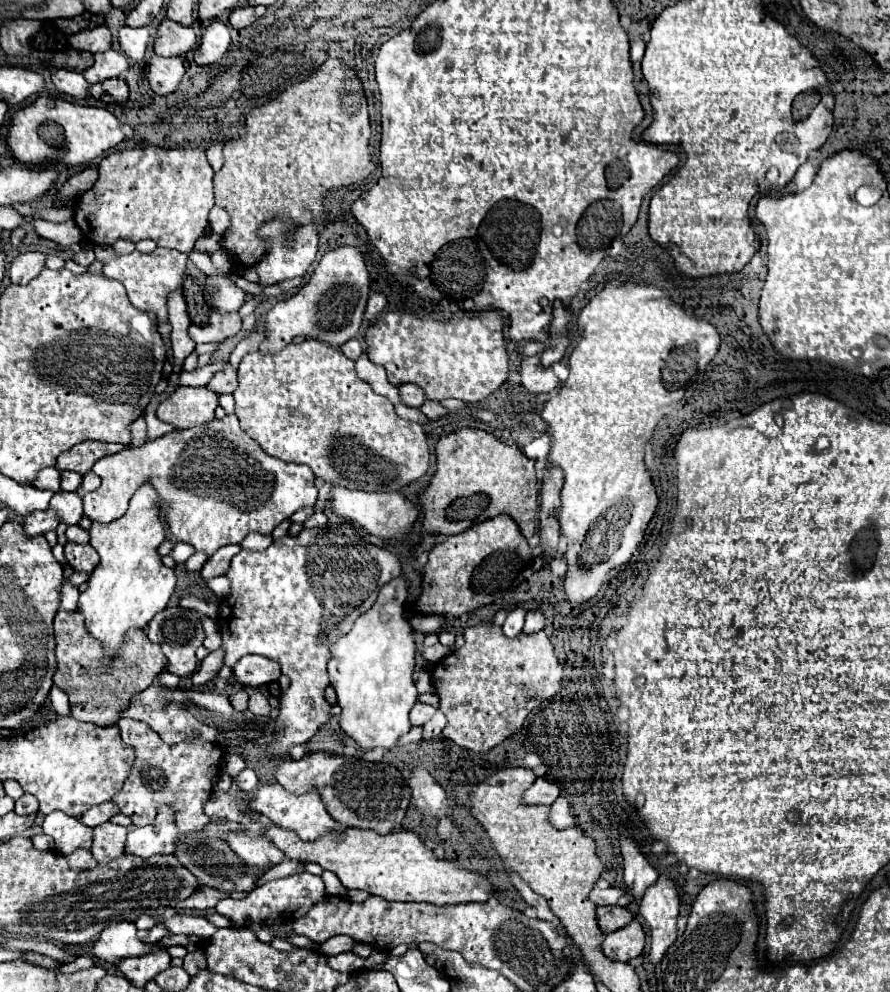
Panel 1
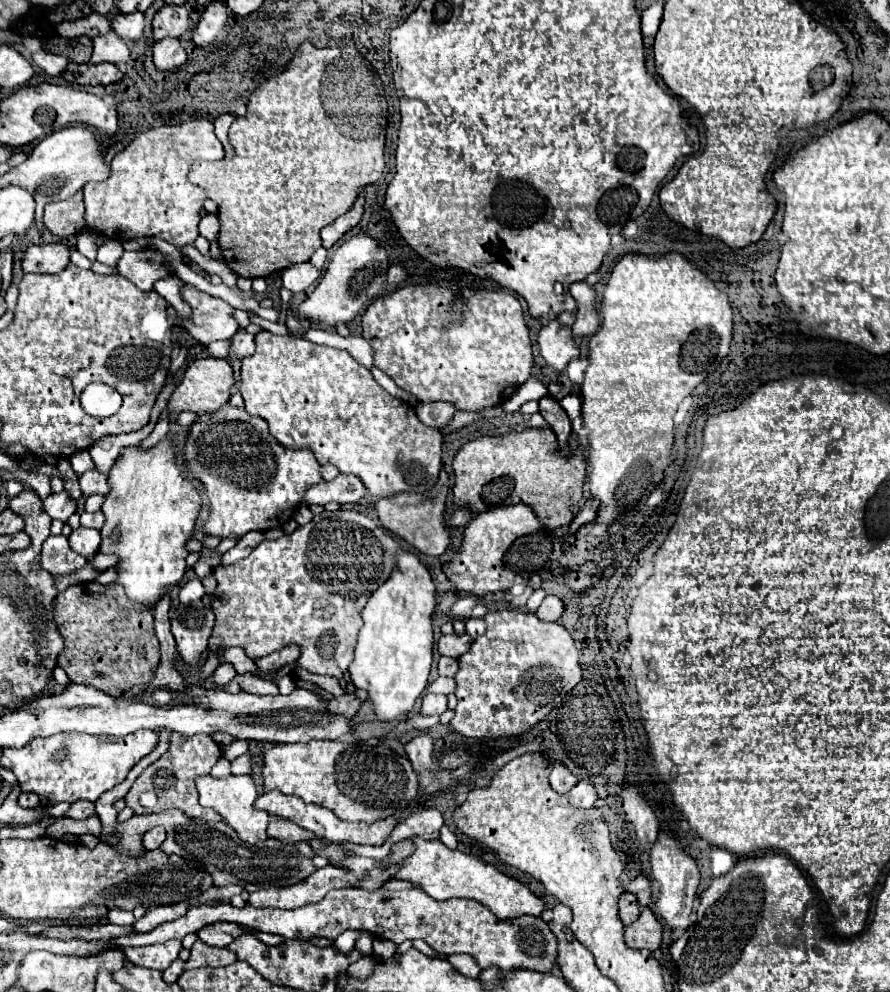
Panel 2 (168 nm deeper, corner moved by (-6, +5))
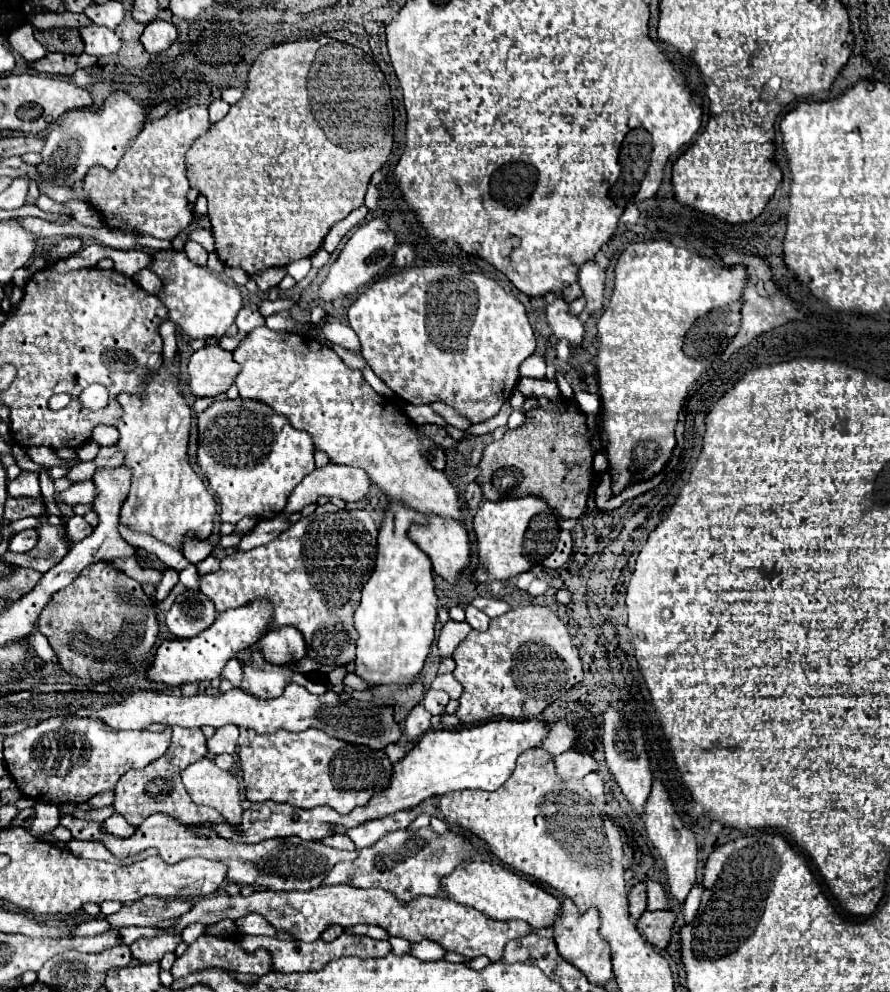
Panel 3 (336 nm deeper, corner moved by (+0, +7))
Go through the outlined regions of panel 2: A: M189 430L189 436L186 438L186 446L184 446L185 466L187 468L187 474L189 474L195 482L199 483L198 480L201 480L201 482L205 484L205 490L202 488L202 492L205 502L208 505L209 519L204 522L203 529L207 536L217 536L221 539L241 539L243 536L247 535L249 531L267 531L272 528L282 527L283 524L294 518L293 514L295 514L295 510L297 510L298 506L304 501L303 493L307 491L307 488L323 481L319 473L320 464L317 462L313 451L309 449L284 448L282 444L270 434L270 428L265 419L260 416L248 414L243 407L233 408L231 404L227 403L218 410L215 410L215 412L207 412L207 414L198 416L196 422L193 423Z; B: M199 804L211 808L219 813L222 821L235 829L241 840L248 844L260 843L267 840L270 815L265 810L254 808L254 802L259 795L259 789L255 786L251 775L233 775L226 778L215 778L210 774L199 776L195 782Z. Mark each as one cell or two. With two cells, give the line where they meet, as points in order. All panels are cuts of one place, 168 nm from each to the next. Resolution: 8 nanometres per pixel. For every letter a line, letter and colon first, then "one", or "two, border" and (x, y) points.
A: one
B: one

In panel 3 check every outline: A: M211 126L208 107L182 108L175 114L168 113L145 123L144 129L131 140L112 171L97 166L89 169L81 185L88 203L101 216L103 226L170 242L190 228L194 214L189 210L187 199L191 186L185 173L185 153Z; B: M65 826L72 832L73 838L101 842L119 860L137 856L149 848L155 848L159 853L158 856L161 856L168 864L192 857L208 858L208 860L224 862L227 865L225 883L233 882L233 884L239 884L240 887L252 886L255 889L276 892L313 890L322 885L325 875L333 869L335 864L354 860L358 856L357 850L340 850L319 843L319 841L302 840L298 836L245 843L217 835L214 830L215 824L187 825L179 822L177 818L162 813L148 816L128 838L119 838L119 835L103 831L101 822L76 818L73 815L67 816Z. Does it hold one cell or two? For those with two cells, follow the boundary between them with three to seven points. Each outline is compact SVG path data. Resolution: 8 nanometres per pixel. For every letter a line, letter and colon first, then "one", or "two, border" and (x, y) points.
A: one
B: one

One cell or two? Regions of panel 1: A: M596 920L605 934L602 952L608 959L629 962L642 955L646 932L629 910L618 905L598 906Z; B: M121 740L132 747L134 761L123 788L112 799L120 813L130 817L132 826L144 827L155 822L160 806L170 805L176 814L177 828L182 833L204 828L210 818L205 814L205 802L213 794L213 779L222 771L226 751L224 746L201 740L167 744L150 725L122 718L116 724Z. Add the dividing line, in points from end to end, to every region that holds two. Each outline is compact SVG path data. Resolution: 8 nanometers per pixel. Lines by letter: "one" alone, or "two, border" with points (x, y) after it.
A: two, border (634, 918), (625, 926), (605, 934)
B: one

